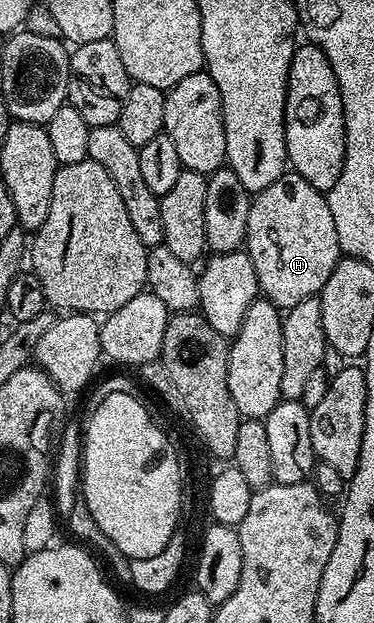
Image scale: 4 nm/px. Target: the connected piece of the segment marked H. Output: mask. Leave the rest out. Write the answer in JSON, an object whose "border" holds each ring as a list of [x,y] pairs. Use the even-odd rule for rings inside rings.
{"border":[[[293,173],[281,175],[268,185],[268,189],[251,198],[244,250],[252,257],[252,265],[256,265],[259,292],[279,309],[289,309],[292,305],[300,305],[300,301],[315,298],[324,281],[332,277],[332,269],[336,269],[339,259],[343,258],[336,237],[336,221],[332,221],[332,209],[328,209],[325,194],[312,189],[304,177]]]}

